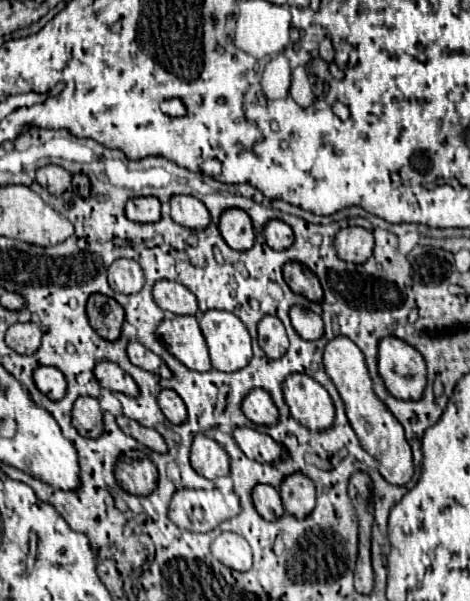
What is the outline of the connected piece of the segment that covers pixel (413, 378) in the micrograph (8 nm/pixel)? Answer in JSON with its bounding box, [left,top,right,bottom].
[379,337,427,399]

